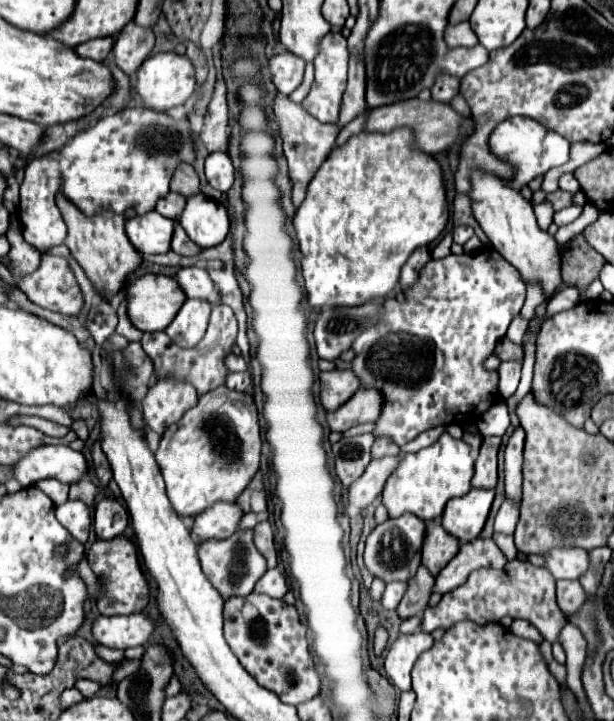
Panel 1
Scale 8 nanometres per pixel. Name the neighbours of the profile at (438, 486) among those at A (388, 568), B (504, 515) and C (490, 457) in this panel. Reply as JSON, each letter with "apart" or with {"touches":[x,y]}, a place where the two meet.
{"A":{"touches":[410,513]},"B":"apart","C":{"touches":[473,474]}}

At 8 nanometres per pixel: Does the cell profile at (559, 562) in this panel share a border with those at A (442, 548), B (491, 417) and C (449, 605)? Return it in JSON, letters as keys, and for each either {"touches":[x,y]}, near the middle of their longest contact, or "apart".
{"A":"apart","B":"apart","C":{"touches":[550,573]}}

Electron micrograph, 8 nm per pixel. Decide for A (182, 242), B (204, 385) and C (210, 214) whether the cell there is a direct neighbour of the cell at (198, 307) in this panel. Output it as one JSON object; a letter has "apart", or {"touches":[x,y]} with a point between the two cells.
{"A":"apart","B":{"touches":[197,343]},"C":"apart"}

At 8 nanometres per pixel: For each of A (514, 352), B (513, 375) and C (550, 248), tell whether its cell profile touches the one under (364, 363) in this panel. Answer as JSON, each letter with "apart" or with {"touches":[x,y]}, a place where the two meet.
{"A":{"touches":[496,344]},"B":{"touches":[498,384]},"C":{"touches":[509,264]}}

